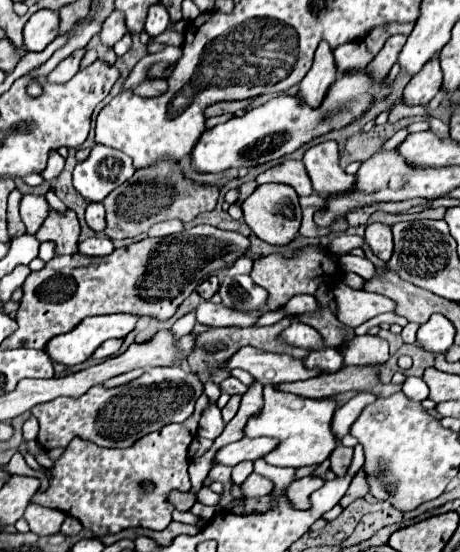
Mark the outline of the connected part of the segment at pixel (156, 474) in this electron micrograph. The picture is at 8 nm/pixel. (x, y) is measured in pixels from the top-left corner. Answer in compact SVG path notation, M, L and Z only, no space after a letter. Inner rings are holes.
M203 394L197 400L191 418L181 424L167 424L161 430L139 438L129 448L103 448L79 436L73 438L51 470L53 482L43 494L33 496L31 502L47 508L59 508L79 518L83 528L91 530L95 536L117 534L135 526L163 530L171 522L173 512L173 506L167 502L167 494L171 490L187 492L191 488L187 472L187 448L197 434L199 418L207 406L209 398ZM145 480L155 484L153 492L141 490L141 482Z

